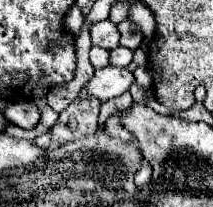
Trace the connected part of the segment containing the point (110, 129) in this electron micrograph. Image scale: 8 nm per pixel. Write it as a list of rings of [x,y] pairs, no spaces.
[[[109,116],[109,120],[107,120],[107,134],[115,136],[115,138],[121,138],[125,142],[131,140],[131,134],[127,134],[127,130],[119,124],[117,116]]]

